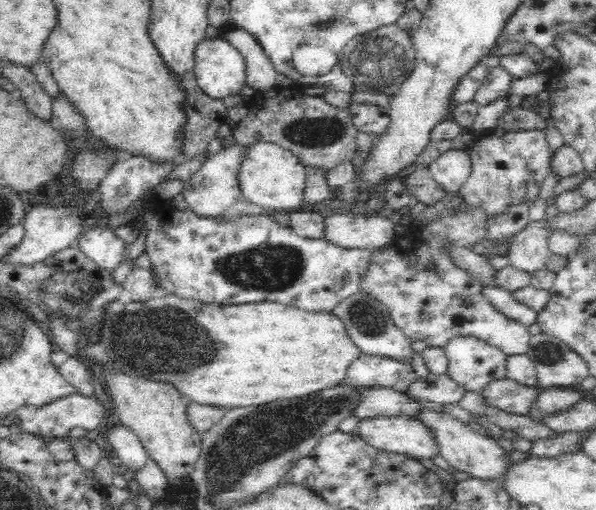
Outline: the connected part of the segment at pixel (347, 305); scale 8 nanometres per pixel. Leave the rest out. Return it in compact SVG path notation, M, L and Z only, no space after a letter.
M359 290L348 298L342 299L341 303L332 309L331 314L336 315L344 323L349 338L362 354L390 357L401 362L412 361L414 354L411 349L412 341L393 323L388 307L372 295Z

